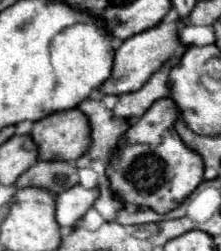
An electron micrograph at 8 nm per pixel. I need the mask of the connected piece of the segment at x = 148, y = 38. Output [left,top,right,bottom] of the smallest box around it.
[99,22,179,96]

